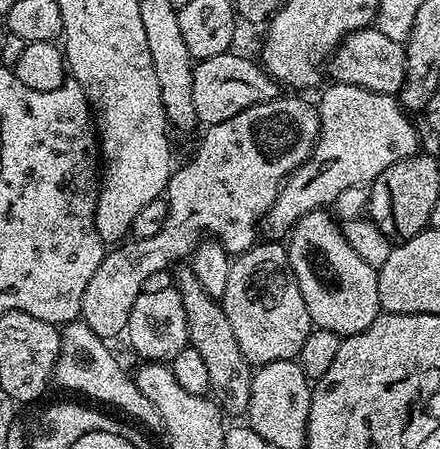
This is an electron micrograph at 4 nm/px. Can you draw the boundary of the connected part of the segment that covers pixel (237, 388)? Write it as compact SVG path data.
M191 268L180 269L184 270L175 271L174 285L182 296L182 308L186 308L188 341L202 355L206 372L210 375L208 389L211 397L225 415L247 415L253 367L248 365L246 356L242 356L242 348L238 348L238 339L234 337L234 328L230 328L230 320L226 320L223 305L217 299L206 296L206 290L198 284L198 276L194 276Z

